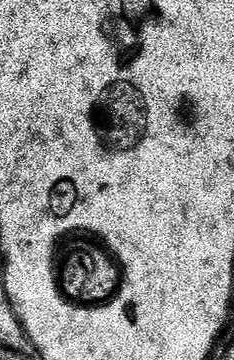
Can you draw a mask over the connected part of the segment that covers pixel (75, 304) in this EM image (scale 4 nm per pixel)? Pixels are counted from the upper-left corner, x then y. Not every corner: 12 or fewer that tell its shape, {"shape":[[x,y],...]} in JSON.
{"shape":[[67,228],[47,280],[63,304],[100,312],[127,264],[98,230]]}

